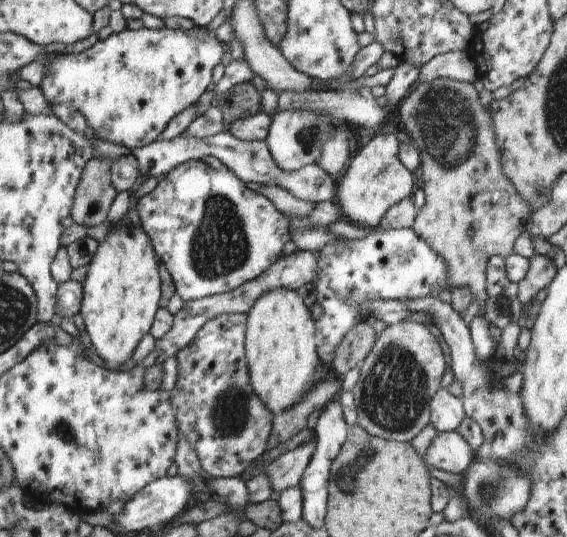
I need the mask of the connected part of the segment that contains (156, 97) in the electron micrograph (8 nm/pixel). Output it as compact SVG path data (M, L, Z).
M144 27L136 31L131 31L127 28L126 30L122 30L119 34L113 33L107 40L98 40L92 48L88 48L88 50L84 50L84 52L80 54L56 55L47 64L47 69L45 70L39 88L50 105L72 104L77 111L84 115L89 133L102 141L107 141L114 145L121 145L132 151L133 149L140 149L151 144L161 133L163 133L167 128L167 125L172 121L172 118L175 118L180 112L183 112L191 105L197 103L200 96L207 91L208 85L213 82L211 80L213 70L221 63L224 53L222 44L218 41L215 32L206 28L194 27L191 31L170 30L166 27L161 30L149 30Z

